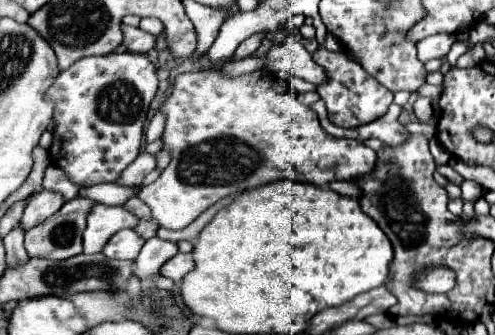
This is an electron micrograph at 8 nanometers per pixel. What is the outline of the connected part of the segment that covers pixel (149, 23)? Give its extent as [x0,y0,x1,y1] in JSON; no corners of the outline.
[139,18,163,36]

